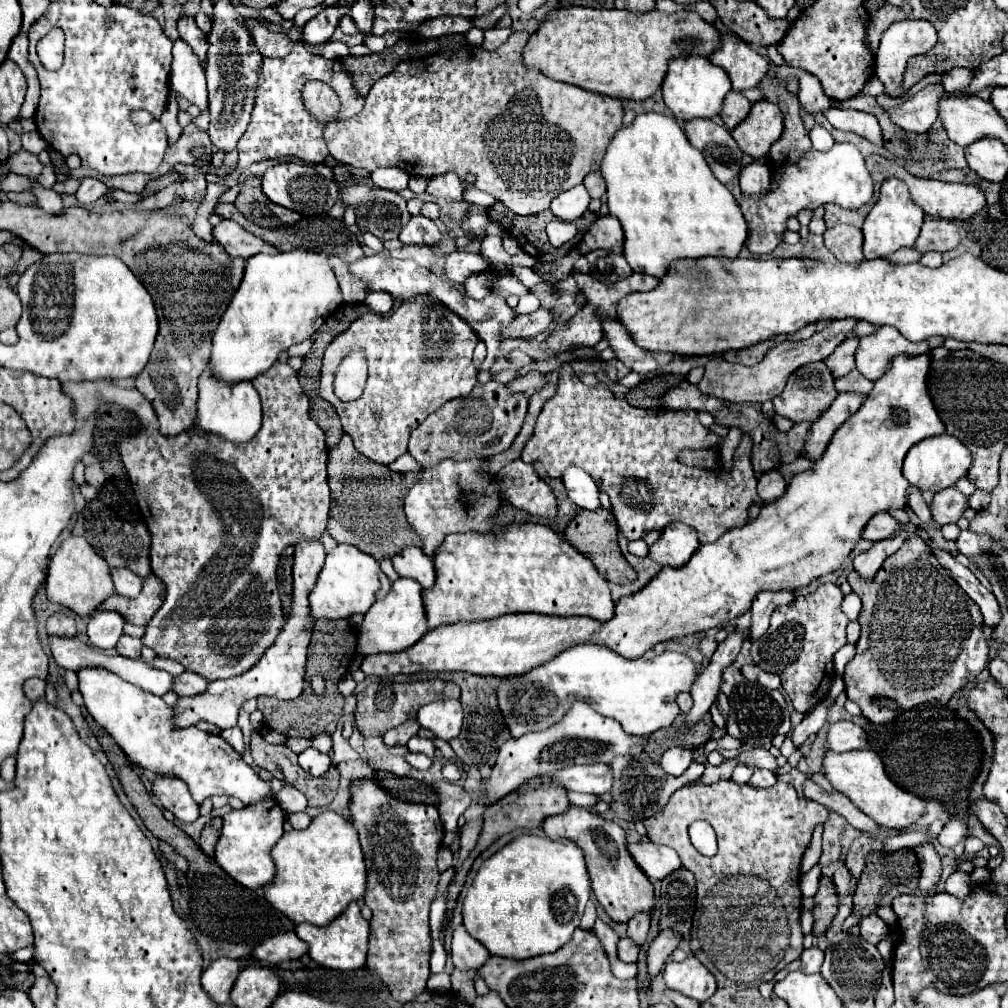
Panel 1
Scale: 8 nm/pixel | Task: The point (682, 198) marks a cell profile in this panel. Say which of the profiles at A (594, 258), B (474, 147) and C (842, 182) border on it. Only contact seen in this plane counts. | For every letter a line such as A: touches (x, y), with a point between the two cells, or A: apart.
A: touches (627, 262)
B: touches (606, 146)
C: touches (745, 220)

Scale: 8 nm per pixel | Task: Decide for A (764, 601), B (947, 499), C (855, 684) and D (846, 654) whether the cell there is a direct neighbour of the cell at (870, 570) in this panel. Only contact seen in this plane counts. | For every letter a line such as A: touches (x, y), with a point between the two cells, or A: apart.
A: apart
B: apart
C: touches (881, 565)
D: apart

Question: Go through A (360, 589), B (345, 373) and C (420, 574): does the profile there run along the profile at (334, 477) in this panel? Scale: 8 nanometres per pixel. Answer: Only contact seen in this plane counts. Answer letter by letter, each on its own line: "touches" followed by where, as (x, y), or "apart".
A: touches (360, 550)
B: apart
C: touches (404, 548)

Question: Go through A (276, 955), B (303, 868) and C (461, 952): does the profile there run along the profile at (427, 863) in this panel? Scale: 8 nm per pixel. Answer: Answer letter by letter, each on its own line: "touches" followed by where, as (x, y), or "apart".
A: apart
B: touches (363, 855)
C: apart

